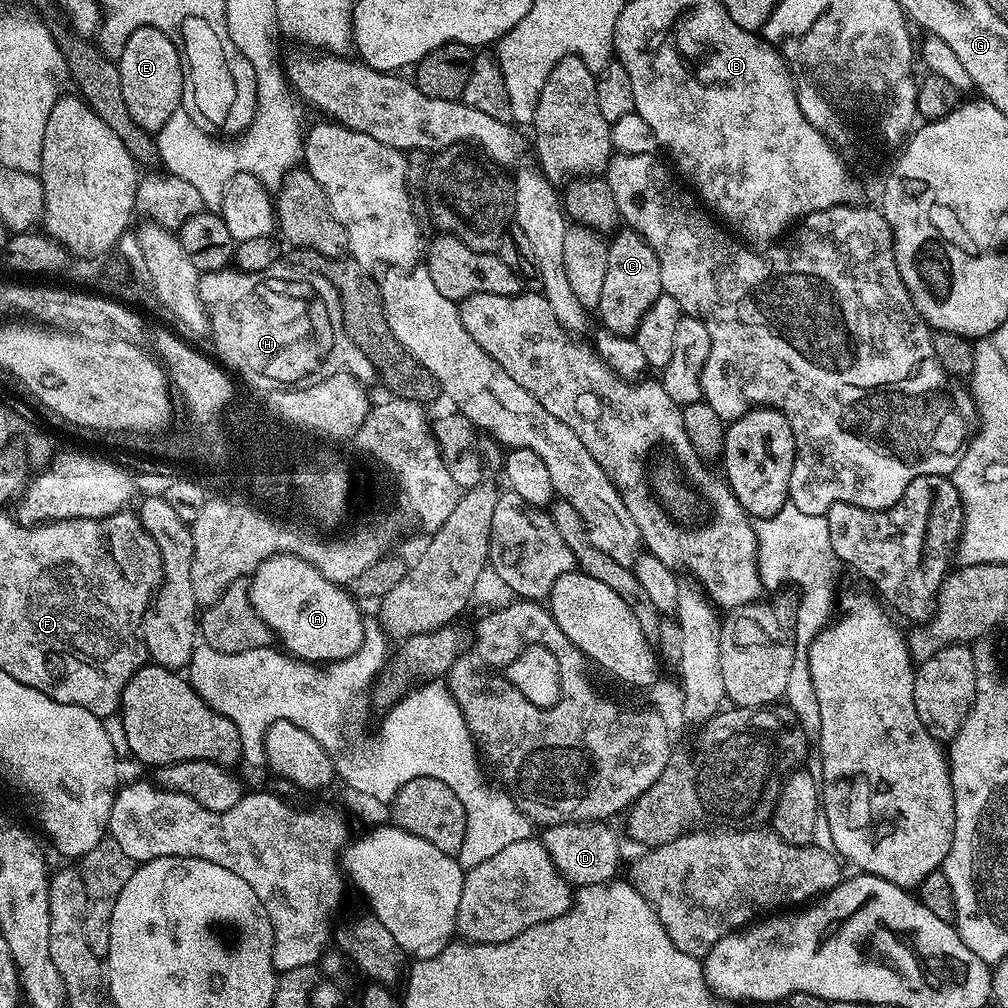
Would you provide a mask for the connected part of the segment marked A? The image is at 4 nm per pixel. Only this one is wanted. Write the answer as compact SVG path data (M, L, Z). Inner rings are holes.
M277 554L259 564L250 577L250 591L256 613L297 660L345 660L362 646L365 617L360 616L361 605L352 592L322 578L298 554Z

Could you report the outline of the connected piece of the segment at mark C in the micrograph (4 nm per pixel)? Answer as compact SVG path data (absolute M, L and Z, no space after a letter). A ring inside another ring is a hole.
M617 231L608 244L608 265L598 309L600 320L604 323L601 325L619 336L635 337L642 318L646 318L646 312L661 294L662 278L654 250L650 250L648 243L637 232Z

